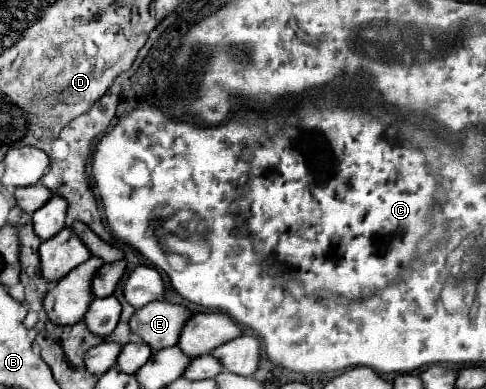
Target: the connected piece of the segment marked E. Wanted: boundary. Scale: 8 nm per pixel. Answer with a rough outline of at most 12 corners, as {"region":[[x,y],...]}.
{"region":[[155,301],[129,327],[153,351],[177,345],[193,313]]}

